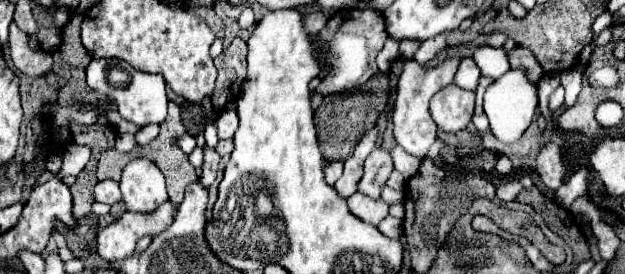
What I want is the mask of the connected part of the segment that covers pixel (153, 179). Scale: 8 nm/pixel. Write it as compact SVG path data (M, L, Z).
M133 159L127 163L119 185L129 211L153 213L167 199L165 177L147 159Z

